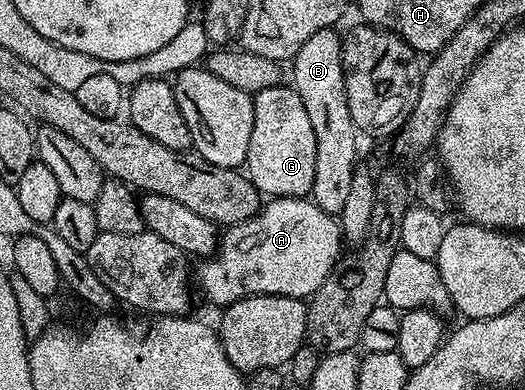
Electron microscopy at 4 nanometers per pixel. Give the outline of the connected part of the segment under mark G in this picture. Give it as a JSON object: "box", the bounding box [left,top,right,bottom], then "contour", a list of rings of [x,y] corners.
{"box":[246,83,316,198],"contour":[[[278,83],[273,88],[255,93],[252,109],[254,126],[250,130],[246,161],[248,180],[264,198],[307,197],[314,186],[316,143],[314,126],[310,126],[310,117],[306,114],[302,98],[295,88]]]}

